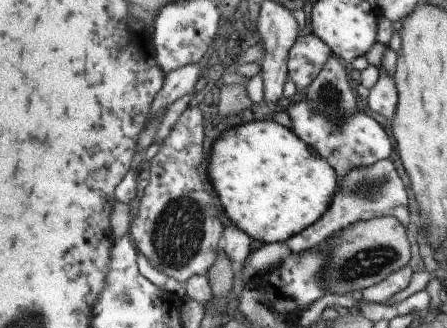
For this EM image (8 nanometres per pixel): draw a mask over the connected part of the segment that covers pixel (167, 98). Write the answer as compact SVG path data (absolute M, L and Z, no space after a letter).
M187 64L173 71L167 72L165 75L165 85L163 89L156 95L153 102L150 117L161 113L168 105L171 105L175 99L179 99L182 95L191 94L195 91L195 82L199 78L197 64Z

